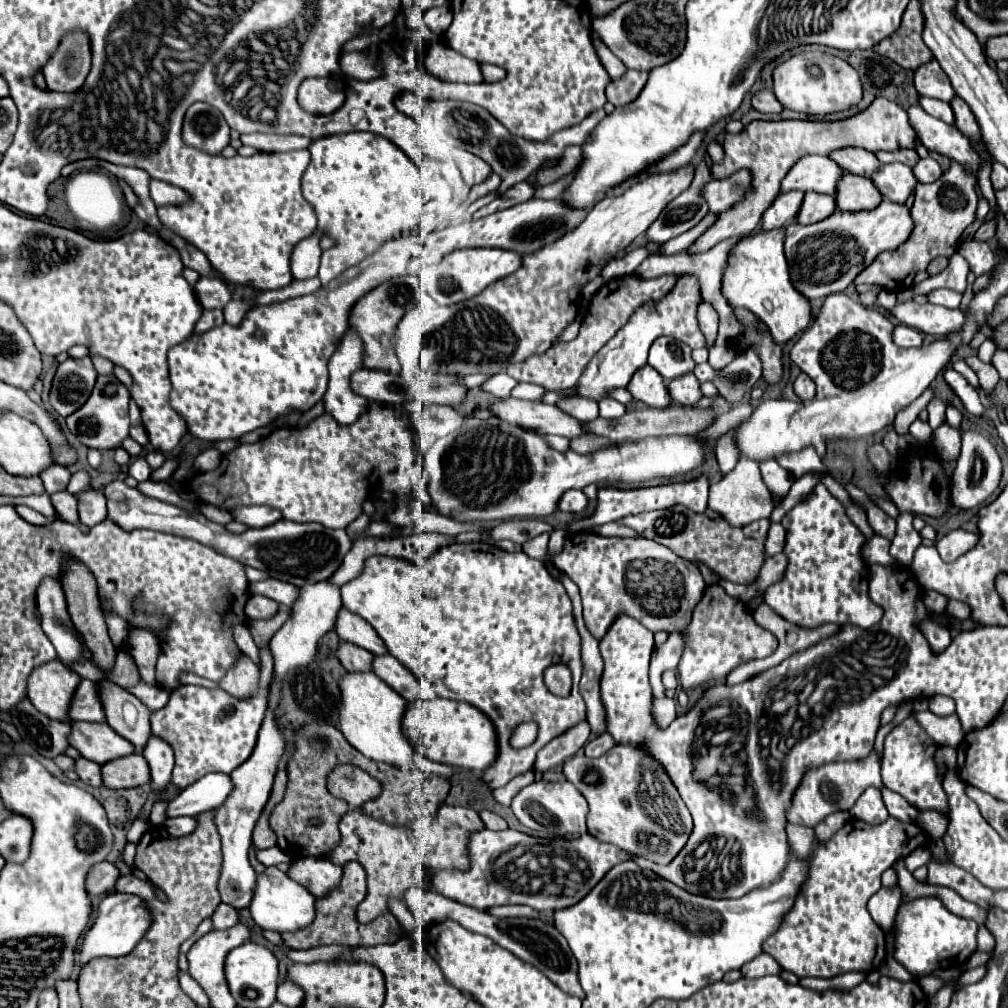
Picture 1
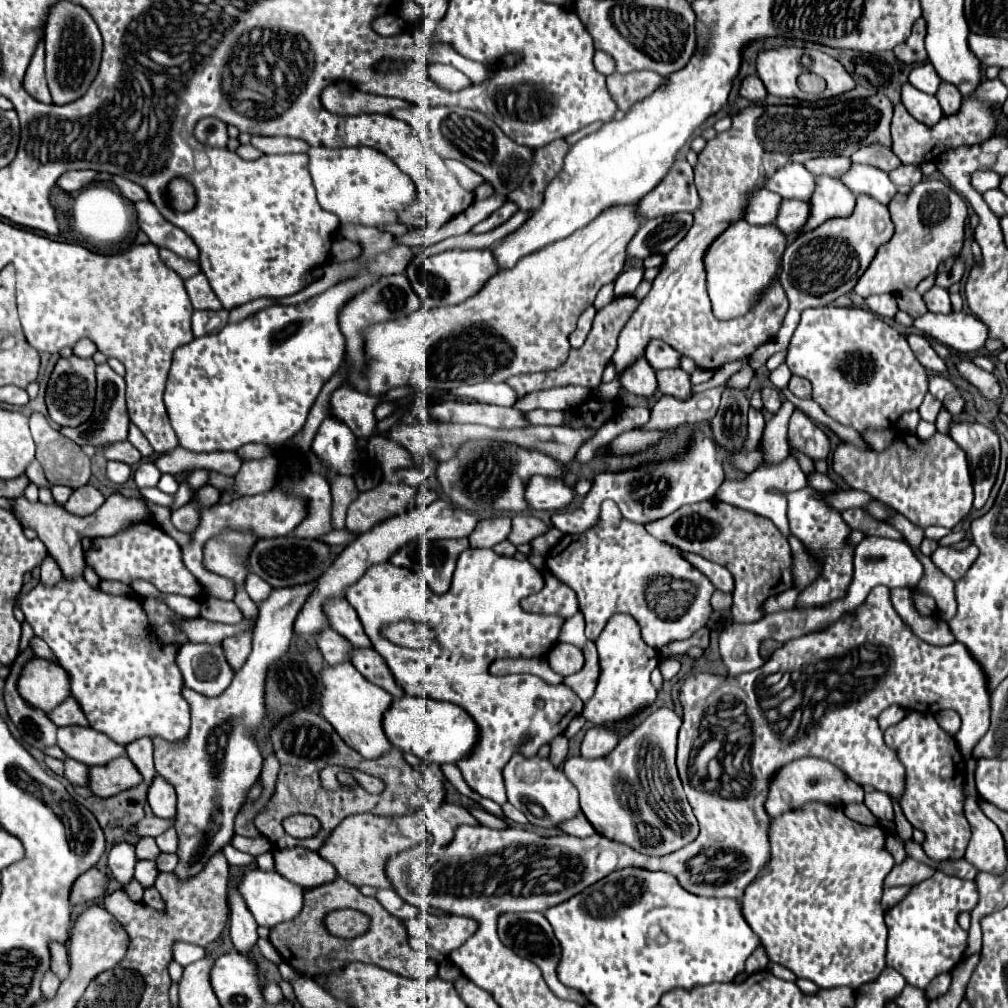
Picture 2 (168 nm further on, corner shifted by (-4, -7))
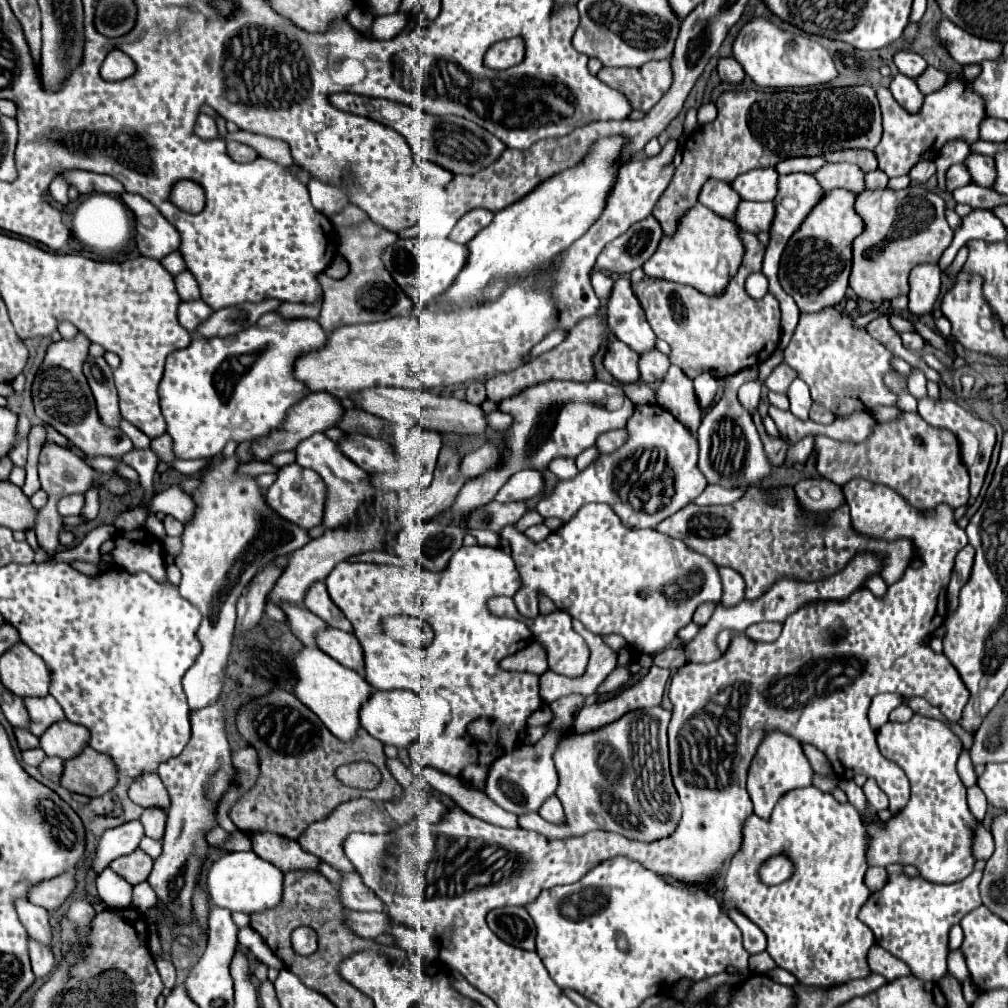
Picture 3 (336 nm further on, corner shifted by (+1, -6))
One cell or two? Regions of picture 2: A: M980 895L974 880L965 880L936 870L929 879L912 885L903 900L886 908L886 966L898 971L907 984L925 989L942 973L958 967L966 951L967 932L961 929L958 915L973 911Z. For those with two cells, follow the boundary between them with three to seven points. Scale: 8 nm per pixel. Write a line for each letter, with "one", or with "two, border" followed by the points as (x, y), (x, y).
A: one

